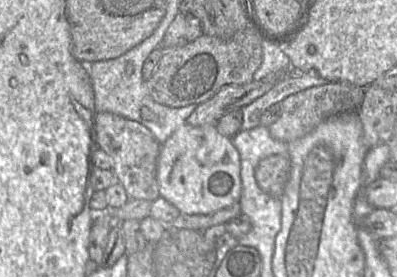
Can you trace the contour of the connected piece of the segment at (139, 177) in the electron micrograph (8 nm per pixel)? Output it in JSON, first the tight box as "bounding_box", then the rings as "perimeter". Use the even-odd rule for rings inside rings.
{"bounding_box":[96,112,161,201],"perimeter":[[[110,112],[96,113],[97,146],[107,153],[113,162],[113,172],[123,185],[130,199],[155,201],[160,197],[159,185],[156,178],[157,162],[161,145],[152,132],[144,125]]]}

